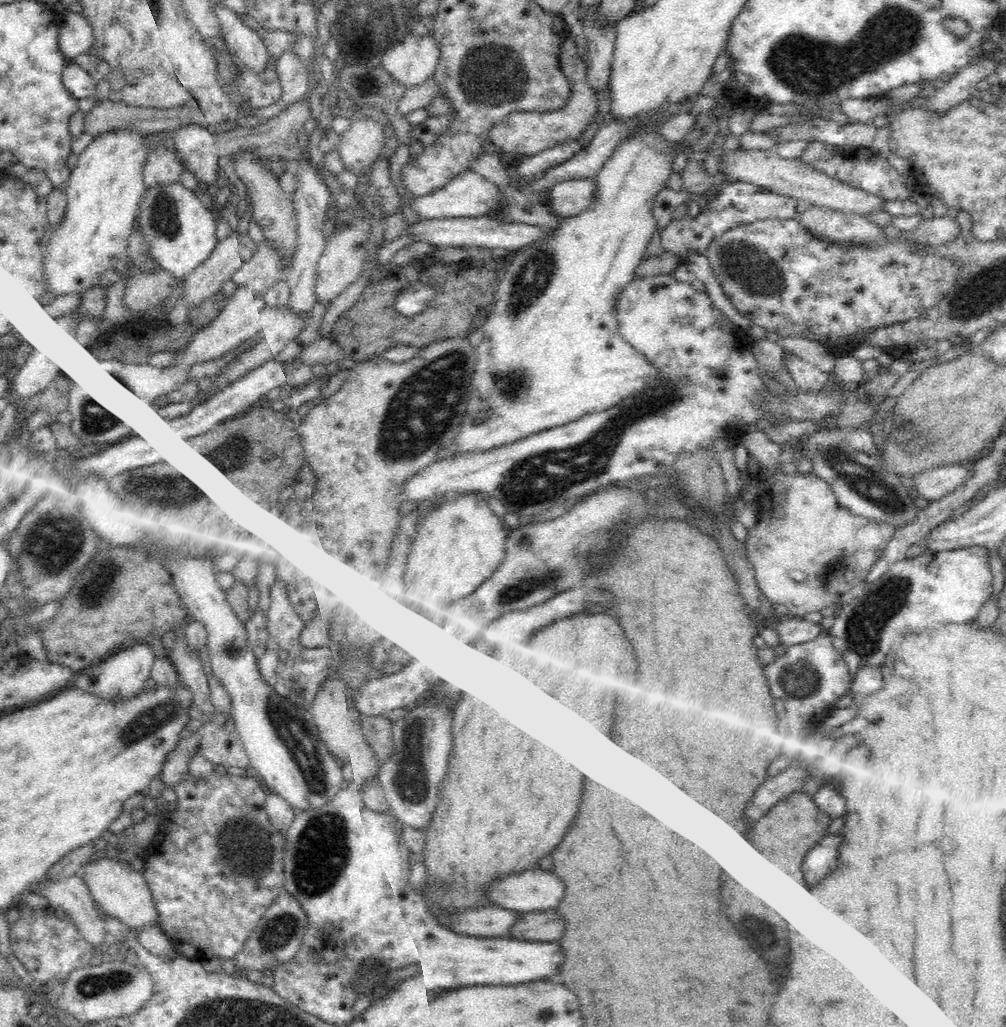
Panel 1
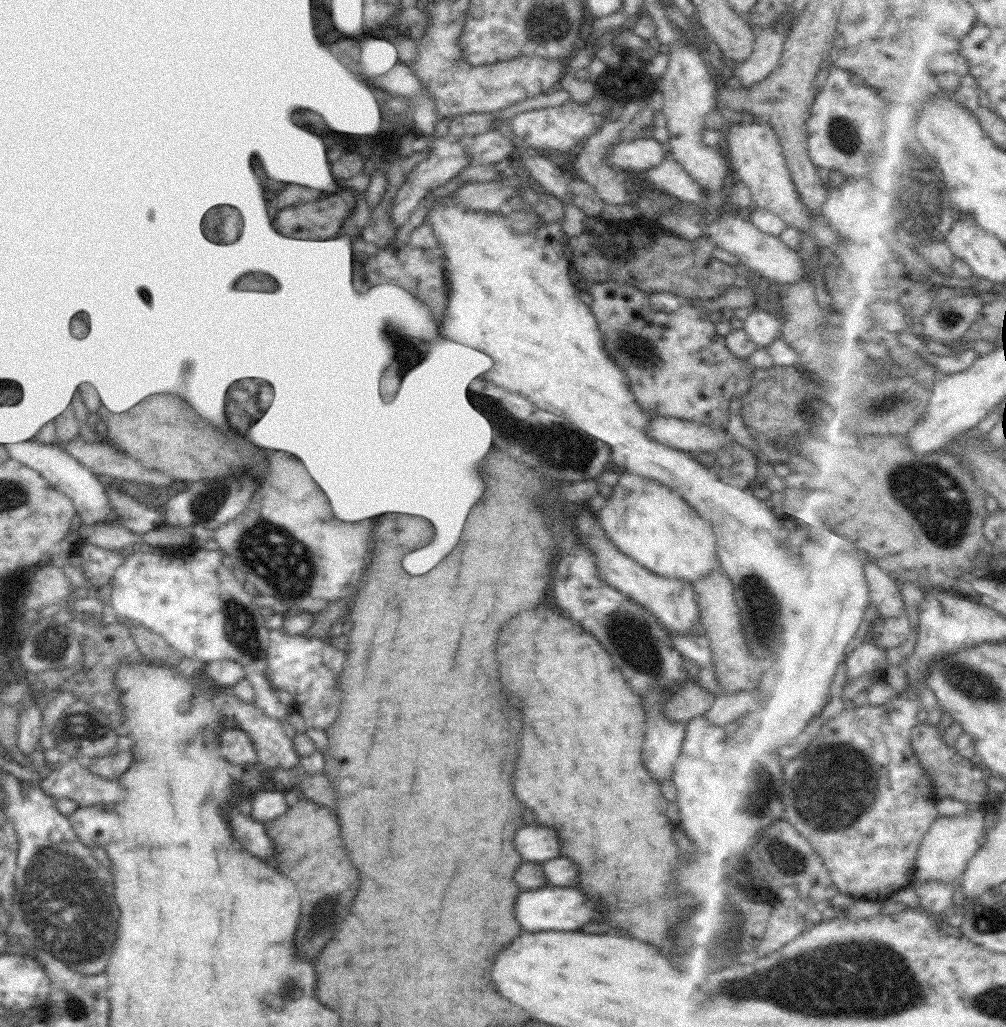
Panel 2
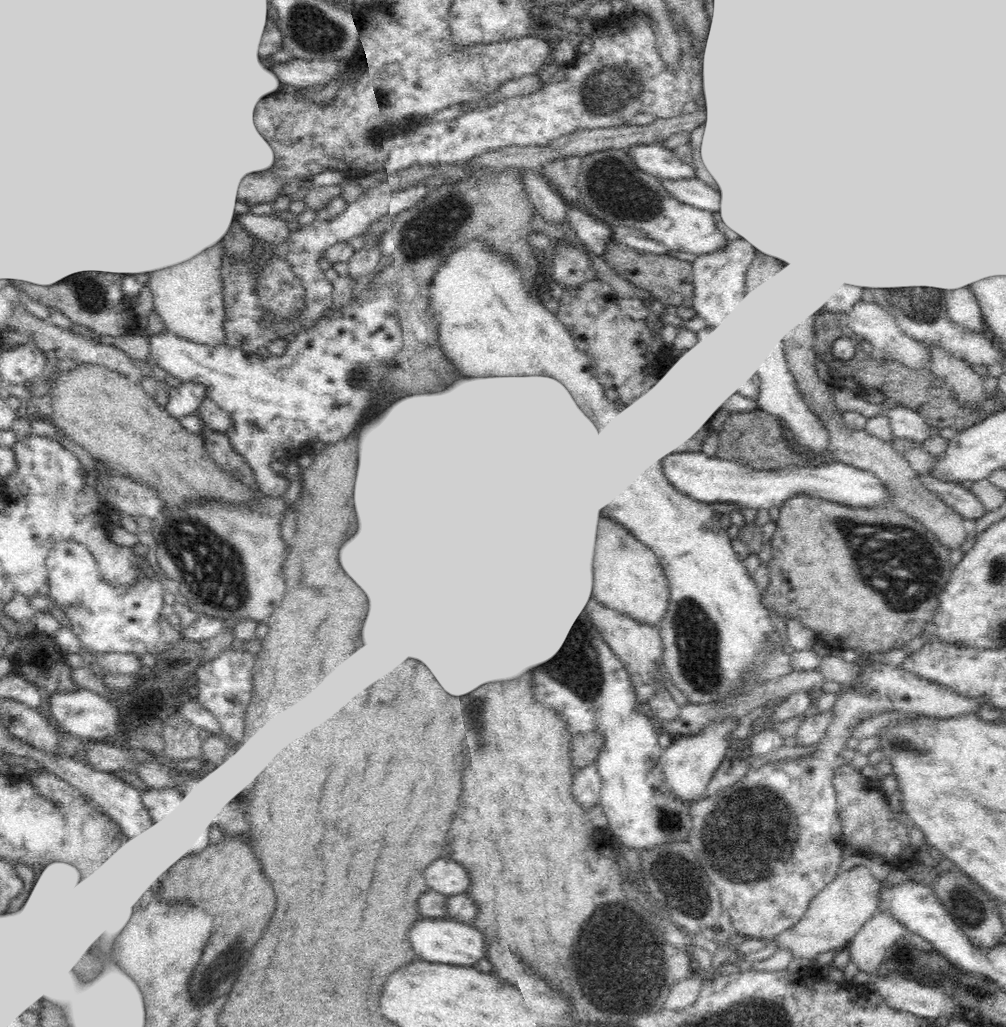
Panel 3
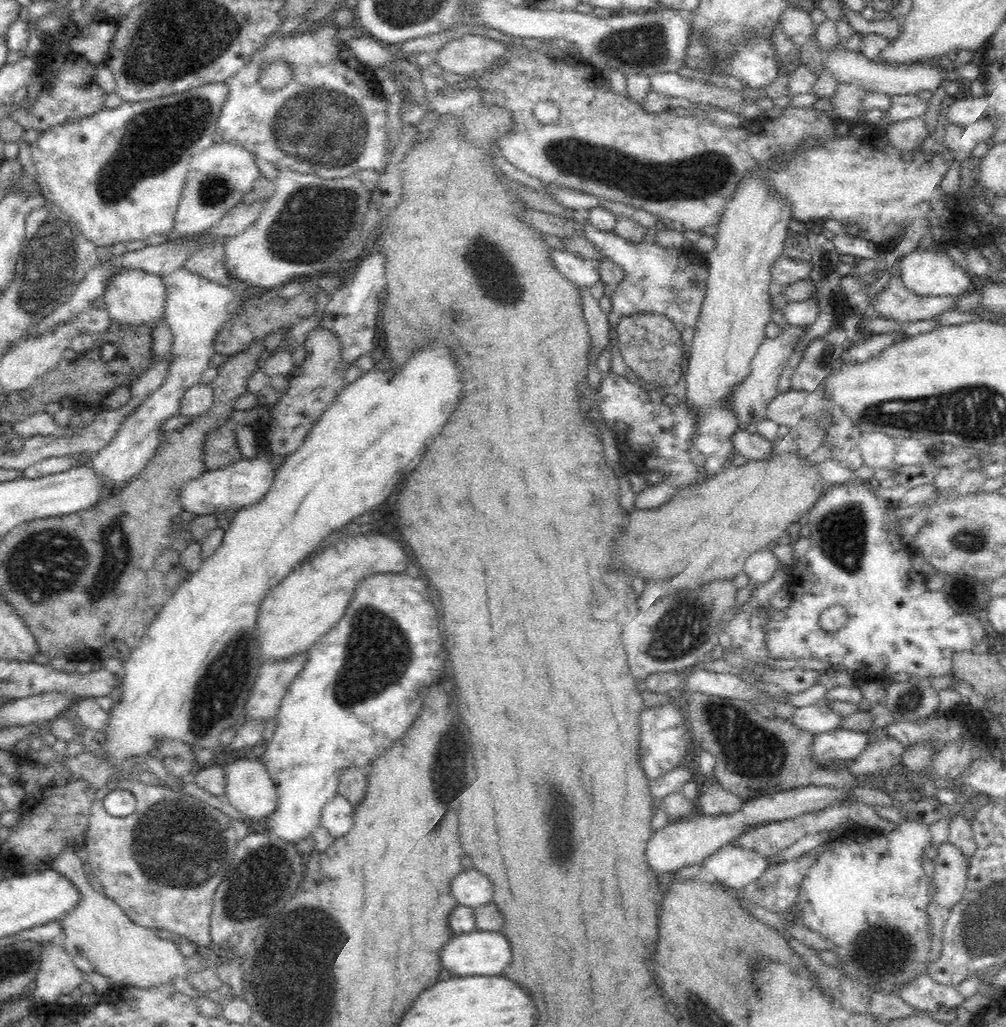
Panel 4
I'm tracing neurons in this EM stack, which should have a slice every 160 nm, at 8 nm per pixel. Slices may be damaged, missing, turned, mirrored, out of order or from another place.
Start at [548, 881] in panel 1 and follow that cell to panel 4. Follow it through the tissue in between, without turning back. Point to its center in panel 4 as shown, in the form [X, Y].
[470, 888]

